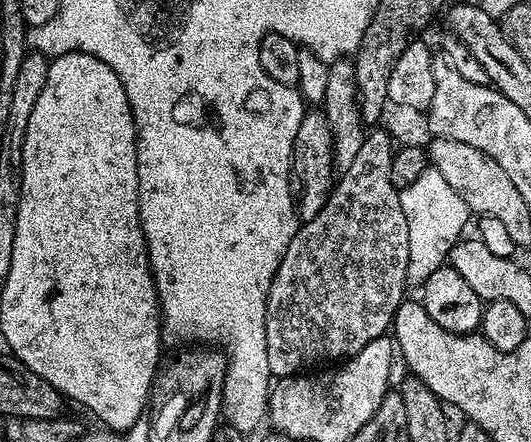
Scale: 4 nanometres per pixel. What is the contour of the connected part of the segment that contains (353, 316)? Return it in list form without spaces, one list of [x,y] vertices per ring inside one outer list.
[[[375,127],[376,129],[366,134],[364,142],[361,146],[361,151],[354,156],[353,163],[350,164],[349,169],[341,173],[341,176],[338,180],[334,182],[333,188],[327,198],[325,207],[321,207],[321,211],[315,216],[312,221],[303,221],[300,224],[299,230],[293,235],[293,239],[289,243],[289,247],[285,251],[285,255],[281,259],[281,263],[277,267],[277,275],[272,279],[271,286],[269,287],[269,295],[267,296],[267,310],[265,311],[265,347],[269,351],[269,371],[271,372],[271,377],[278,379],[280,377],[293,377],[299,374],[302,374],[304,371],[311,371],[314,365],[319,365],[322,361],[335,361],[331,363],[339,363],[344,359],[357,355],[357,351],[361,351],[361,347],[366,347],[369,343],[373,343],[373,339],[384,336],[392,328],[395,312],[397,307],[403,304],[405,300],[405,294],[403,292],[409,289],[407,283],[407,268],[409,267],[409,223],[405,219],[405,211],[401,211],[401,199],[399,198],[399,189],[395,181],[391,178],[391,169],[393,170],[393,142],[390,135],[382,127]]]

